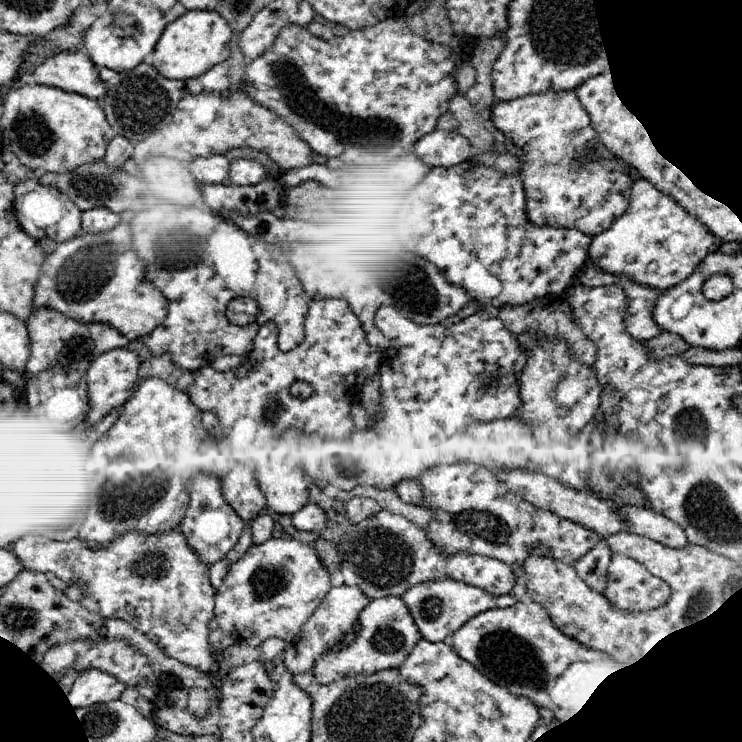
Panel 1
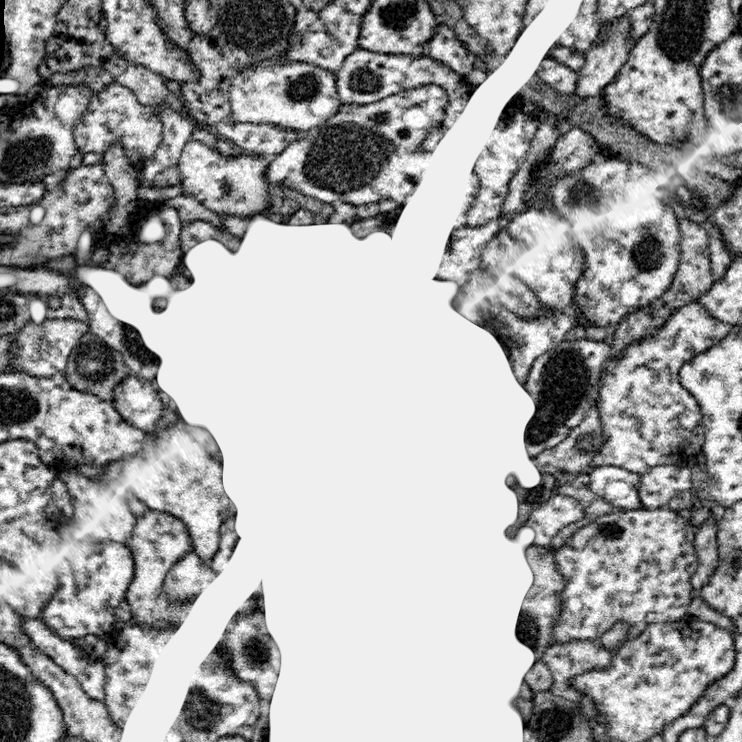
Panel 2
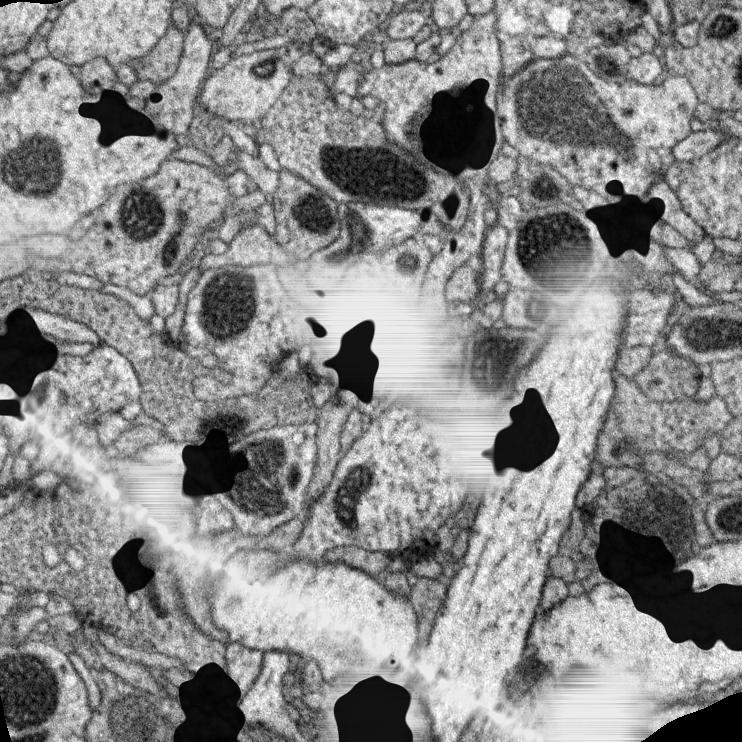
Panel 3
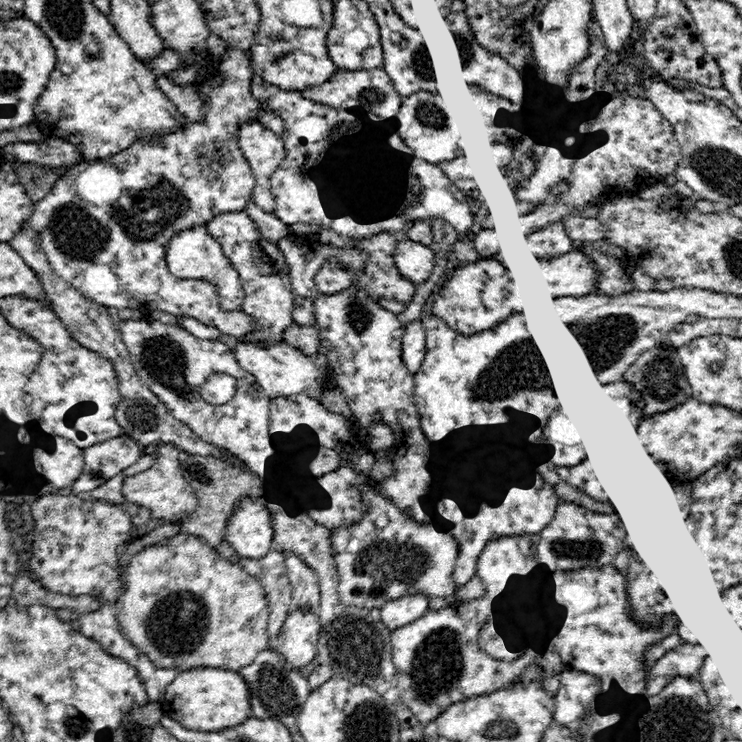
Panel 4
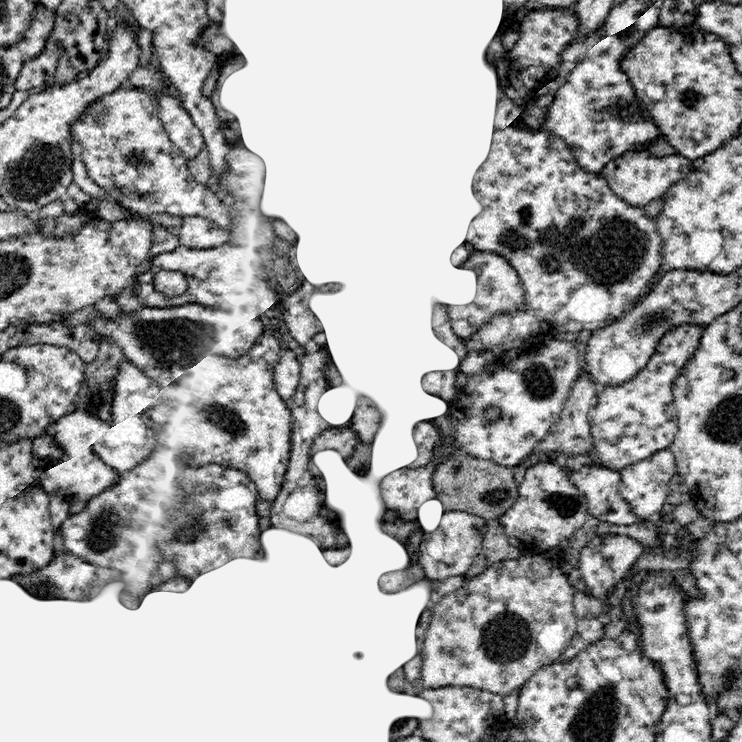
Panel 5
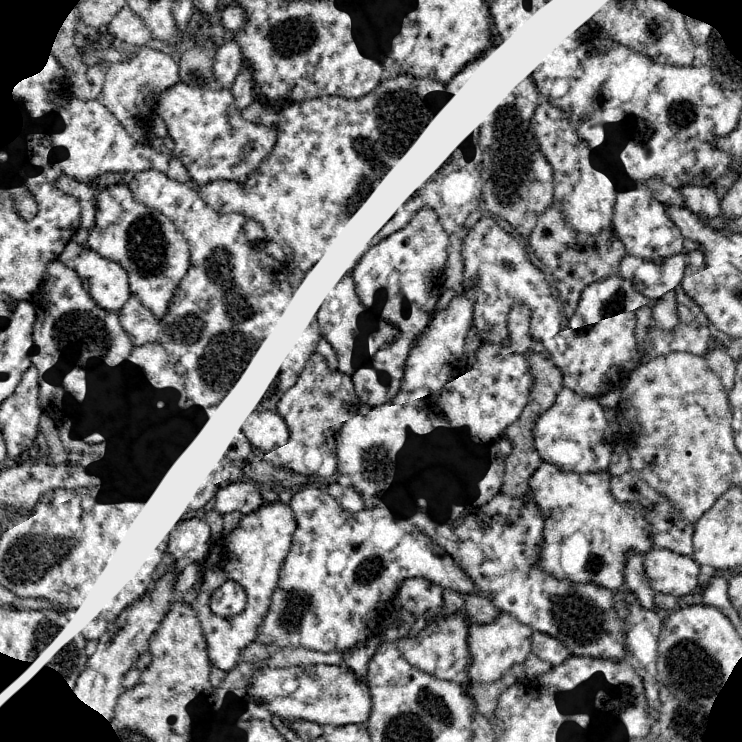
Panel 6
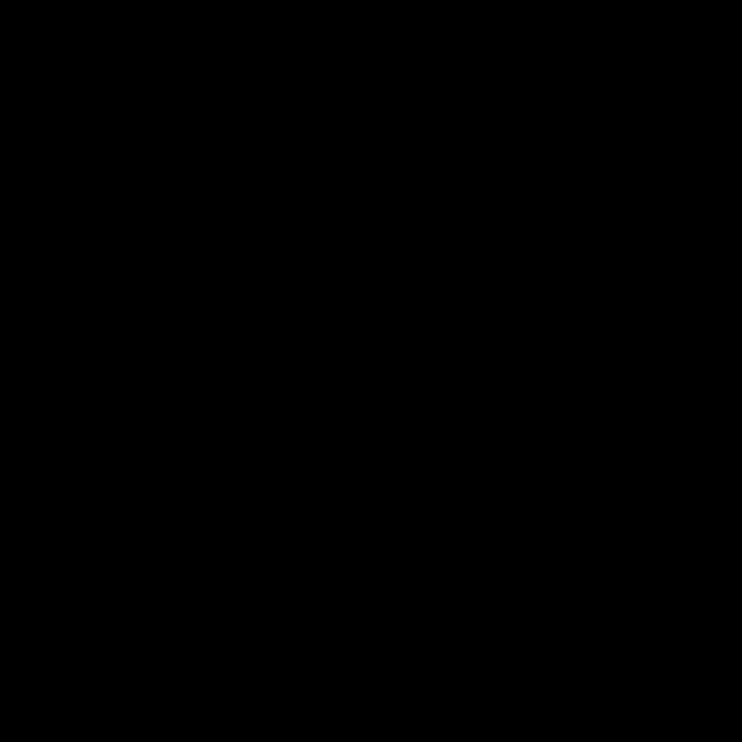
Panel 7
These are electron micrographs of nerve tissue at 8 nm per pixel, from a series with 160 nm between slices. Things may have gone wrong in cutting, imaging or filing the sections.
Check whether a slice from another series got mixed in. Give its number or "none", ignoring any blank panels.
3

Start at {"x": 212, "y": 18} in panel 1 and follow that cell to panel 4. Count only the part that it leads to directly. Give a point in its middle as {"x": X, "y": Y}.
{"x": 205, "y": 700}

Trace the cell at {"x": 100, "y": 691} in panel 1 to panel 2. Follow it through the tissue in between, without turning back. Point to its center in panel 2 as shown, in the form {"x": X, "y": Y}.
{"x": 1, "y": 194}

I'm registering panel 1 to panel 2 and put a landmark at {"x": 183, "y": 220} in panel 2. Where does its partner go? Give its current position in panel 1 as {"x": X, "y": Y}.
{"x": 203, "y": 592}

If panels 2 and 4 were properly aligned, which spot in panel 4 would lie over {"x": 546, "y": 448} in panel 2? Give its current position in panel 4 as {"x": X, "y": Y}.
{"x": 182, "y": 426}

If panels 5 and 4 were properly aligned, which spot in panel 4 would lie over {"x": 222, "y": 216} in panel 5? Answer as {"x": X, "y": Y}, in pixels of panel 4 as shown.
{"x": 530, "y": 215}

